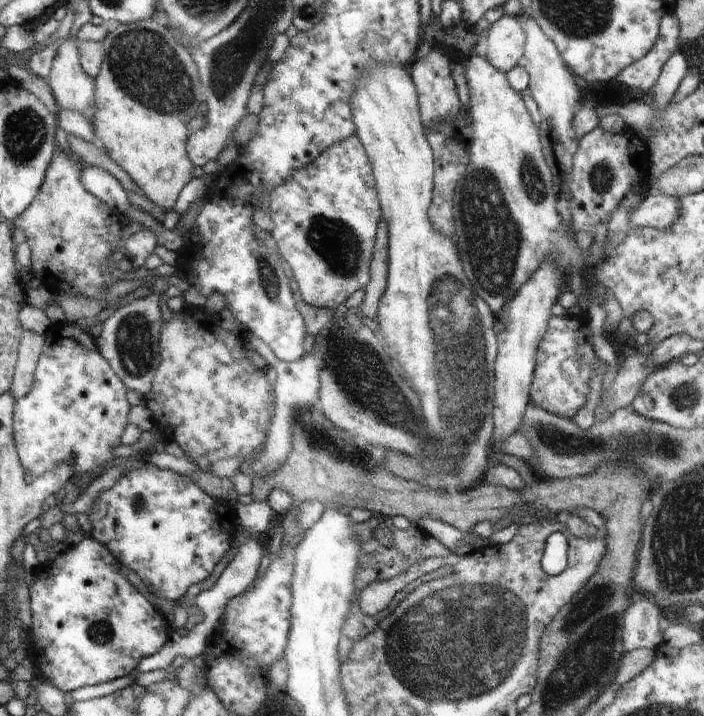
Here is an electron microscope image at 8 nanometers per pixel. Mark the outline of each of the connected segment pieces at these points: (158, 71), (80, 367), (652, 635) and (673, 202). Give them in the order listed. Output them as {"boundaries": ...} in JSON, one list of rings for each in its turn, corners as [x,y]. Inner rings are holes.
{"boundaries":[[[[156,20],[138,21],[129,25],[114,24],[101,42],[106,58],[95,79],[95,109],[91,116],[91,125],[95,135],[102,141],[106,154],[140,187],[140,190],[152,202],[164,211],[172,211],[178,194],[190,182],[195,166],[188,158],[186,143],[188,132],[186,124],[200,112],[201,99],[196,92],[198,84],[192,84],[188,70],[194,70],[190,64],[190,52],[182,48],[170,30],[156,24]],[[160,108],[174,108],[174,112],[154,112]]],[[[56,323],[51,324],[48,330],[43,334],[45,338],[45,346],[43,349],[43,354],[39,358],[38,368],[35,370],[34,374],[34,388],[31,392],[24,397],[20,397],[20,410],[16,410],[16,440],[15,442],[20,442],[20,458],[24,458],[24,466],[28,466],[28,472],[33,476],[34,479],[42,477],[43,474],[50,472],[58,468],[60,465],[68,465],[73,472],[72,478],[76,476],[85,477],[86,474],[94,472],[99,466],[106,465],[115,458],[115,448],[119,447],[121,442],[121,436],[125,431],[128,422],[128,412],[130,412],[130,403],[126,399],[127,388],[121,381],[121,378],[114,372],[111,367],[111,363],[107,361],[102,352],[98,352],[99,348],[96,348],[94,344],[94,338],[90,334],[84,332],[84,342],[78,340],[78,332],[72,330],[70,324]]],[[[633,597],[633,603],[625,610],[623,616],[622,638],[626,651],[635,648],[650,648],[650,650],[663,649],[663,631],[660,629],[659,620],[662,616],[661,610],[648,598]]],[[[648,195],[640,204],[626,210],[631,227],[650,227],[652,229],[669,229],[680,216],[681,204],[678,197],[672,195]]]]}

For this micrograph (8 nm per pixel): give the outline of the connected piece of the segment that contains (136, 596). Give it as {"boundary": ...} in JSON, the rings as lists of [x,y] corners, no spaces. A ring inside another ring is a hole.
{"boundary":[[[84,536],[81,542],[77,545],[69,546],[56,559],[48,563],[41,562],[34,574],[34,582],[29,587],[32,625],[29,627],[30,634],[26,638],[28,643],[26,656],[29,656],[33,661],[37,676],[50,682],[50,684],[66,694],[70,694],[72,690],[76,690],[82,686],[94,686],[94,684],[116,680],[120,676],[131,674],[142,658],[152,656],[160,651],[166,640],[171,636],[172,632],[170,632],[171,628],[168,626],[168,620],[122,575],[122,572],[118,569],[117,560],[111,551],[91,536]]]}

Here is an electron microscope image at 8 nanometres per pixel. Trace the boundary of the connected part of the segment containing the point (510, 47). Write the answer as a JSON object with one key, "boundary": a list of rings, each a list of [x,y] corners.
{"boundary":[[[503,15],[491,24],[486,58],[492,66],[507,73],[521,64],[525,53],[525,30],[518,16]]]}

